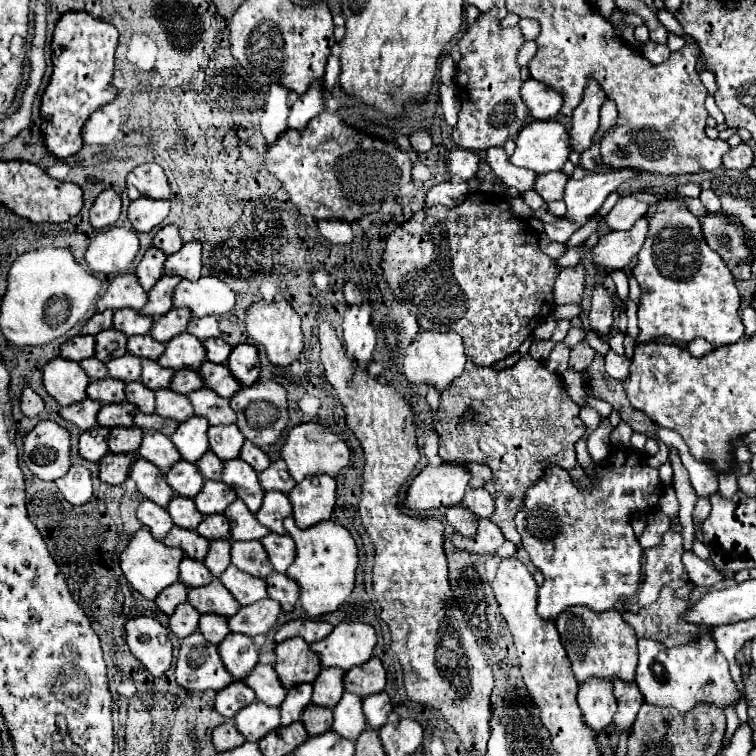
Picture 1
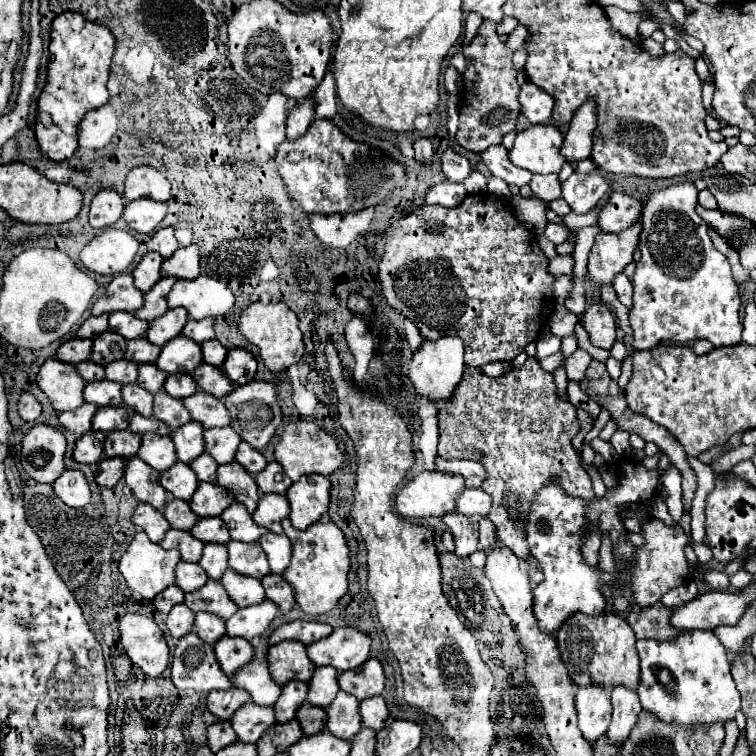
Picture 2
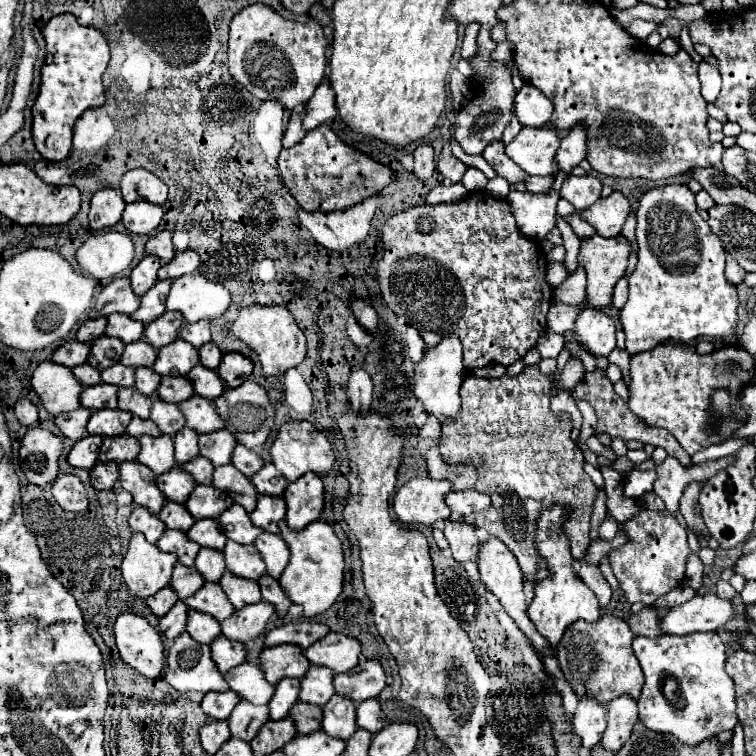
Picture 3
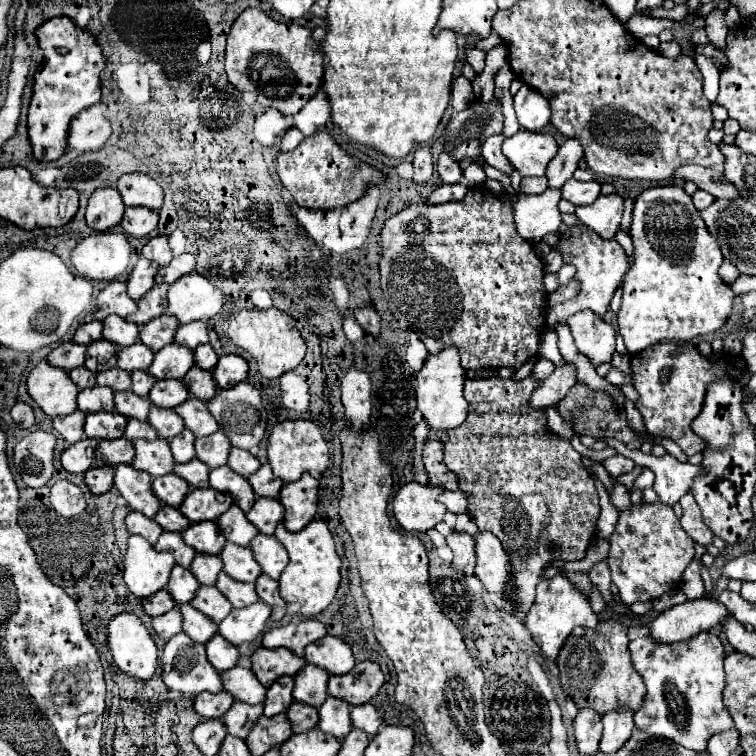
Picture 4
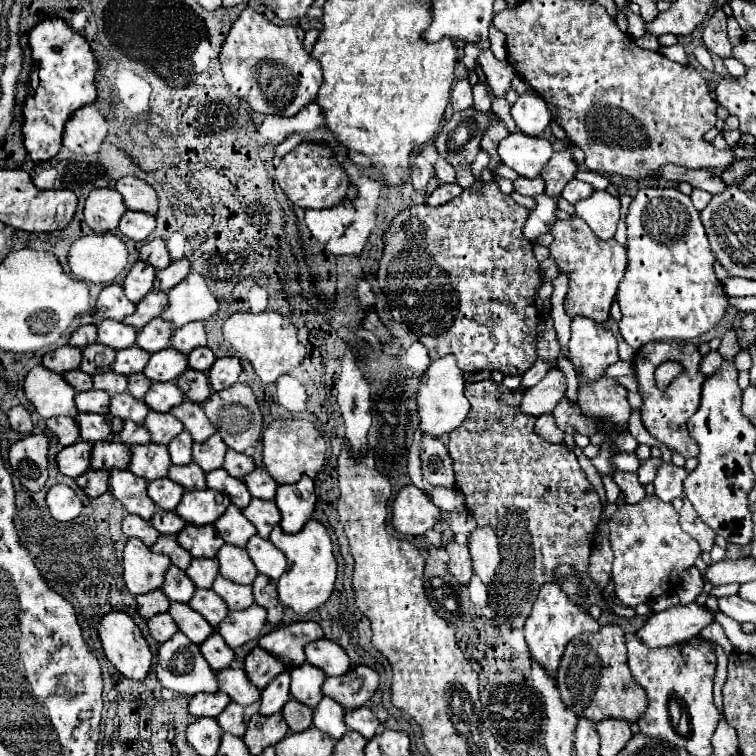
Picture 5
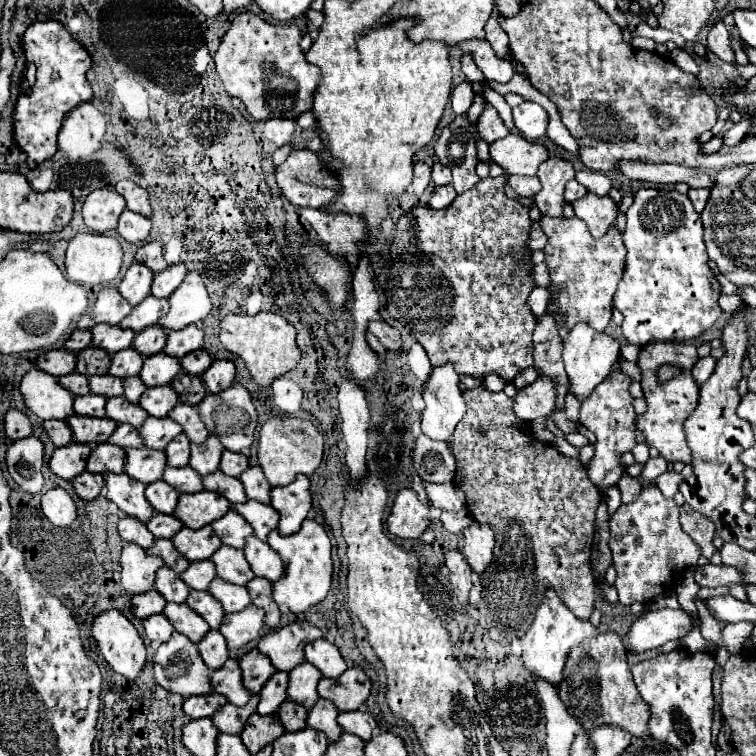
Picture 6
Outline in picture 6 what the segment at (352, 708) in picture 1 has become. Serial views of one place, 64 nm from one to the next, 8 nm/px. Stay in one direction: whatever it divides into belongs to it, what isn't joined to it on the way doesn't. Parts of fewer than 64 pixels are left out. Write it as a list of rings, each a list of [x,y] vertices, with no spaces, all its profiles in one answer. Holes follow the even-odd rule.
[[[320,698],[320,700],[316,702],[316,706],[314,706],[314,708],[310,710],[310,714],[308,714],[308,726],[324,732],[330,742],[336,742],[336,740],[342,736],[342,732],[344,732],[344,730],[340,728],[338,720],[336,720],[338,714],[340,714],[338,708],[336,708],[330,700]]]

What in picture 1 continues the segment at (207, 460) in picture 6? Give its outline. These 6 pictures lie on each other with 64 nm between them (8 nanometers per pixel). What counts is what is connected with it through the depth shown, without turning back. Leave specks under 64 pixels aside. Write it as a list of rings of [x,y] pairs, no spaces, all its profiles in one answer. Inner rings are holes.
[[[234,424],[232,426],[210,426],[208,438],[210,438],[210,450],[224,462],[238,458],[240,448],[246,440],[244,434]]]

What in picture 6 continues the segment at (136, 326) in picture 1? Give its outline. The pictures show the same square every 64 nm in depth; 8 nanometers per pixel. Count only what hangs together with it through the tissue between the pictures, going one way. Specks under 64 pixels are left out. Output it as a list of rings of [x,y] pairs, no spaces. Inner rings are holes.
[[[96,324],[92,328],[92,346],[104,348],[110,354],[132,346],[132,340],[134,340],[134,332],[132,330],[124,330],[120,326]]]

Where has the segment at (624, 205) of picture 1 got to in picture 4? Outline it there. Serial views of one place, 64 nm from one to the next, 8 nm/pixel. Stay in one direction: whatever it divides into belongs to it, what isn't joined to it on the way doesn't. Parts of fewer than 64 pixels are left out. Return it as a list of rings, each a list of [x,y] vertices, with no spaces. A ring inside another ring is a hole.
[[[616,192],[608,196],[600,194],[594,204],[576,208],[576,216],[606,240],[614,238],[614,234],[620,230],[622,212],[624,212],[624,198]]]

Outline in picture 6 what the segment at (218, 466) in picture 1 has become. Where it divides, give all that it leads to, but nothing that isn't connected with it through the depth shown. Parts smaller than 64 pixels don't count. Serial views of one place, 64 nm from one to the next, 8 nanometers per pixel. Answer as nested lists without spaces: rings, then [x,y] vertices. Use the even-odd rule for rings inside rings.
[[[168,466],[162,480],[168,482],[170,486],[174,486],[178,492],[200,492],[204,488],[198,472],[192,472],[188,466],[184,466],[184,468]]]

